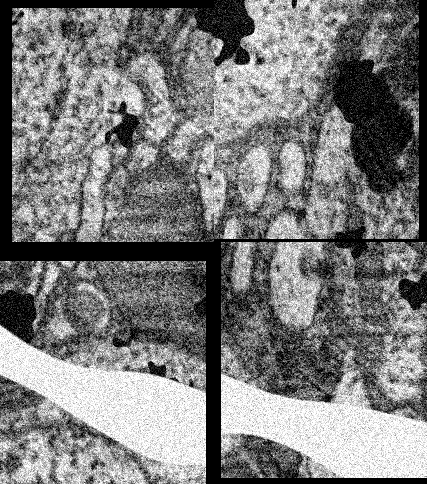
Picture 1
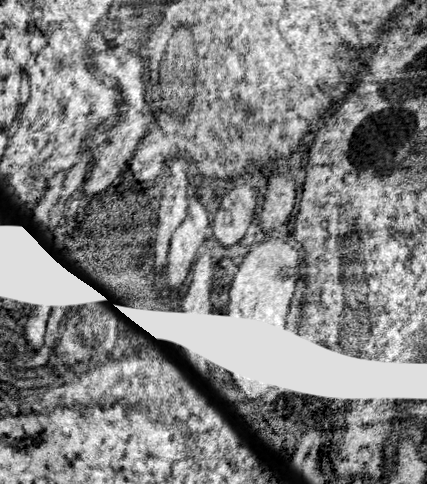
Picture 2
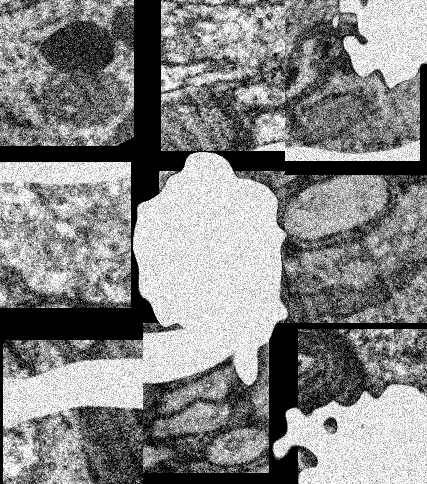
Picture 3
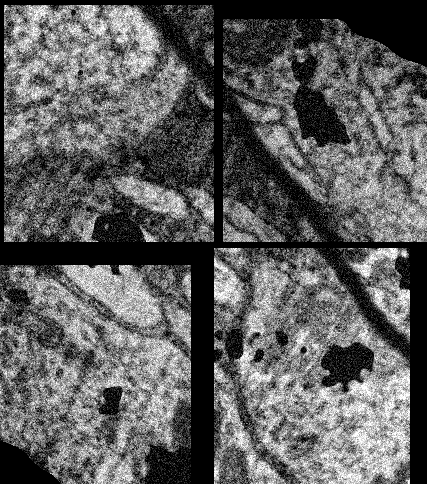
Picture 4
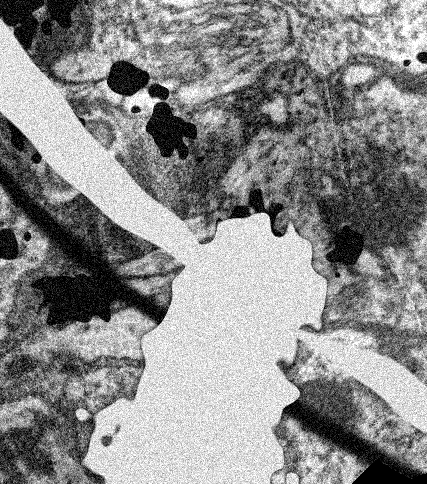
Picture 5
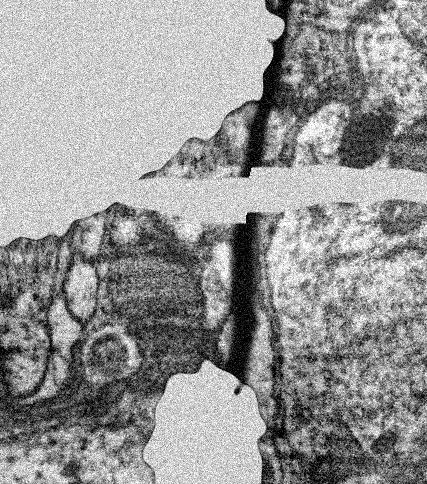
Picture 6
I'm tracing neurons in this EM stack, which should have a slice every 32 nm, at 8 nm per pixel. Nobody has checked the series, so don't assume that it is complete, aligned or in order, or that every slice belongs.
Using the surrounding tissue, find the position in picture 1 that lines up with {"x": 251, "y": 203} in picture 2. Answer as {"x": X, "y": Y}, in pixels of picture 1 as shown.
{"x": 266, "y": 168}

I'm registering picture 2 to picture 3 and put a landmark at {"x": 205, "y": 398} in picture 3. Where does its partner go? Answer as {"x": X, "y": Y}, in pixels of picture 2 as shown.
{"x": 175, "y": 228}

